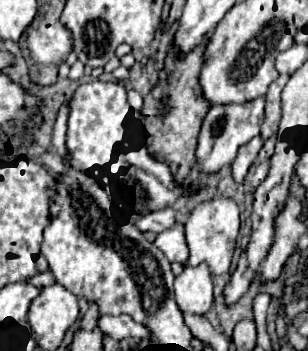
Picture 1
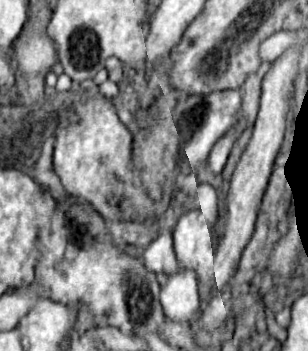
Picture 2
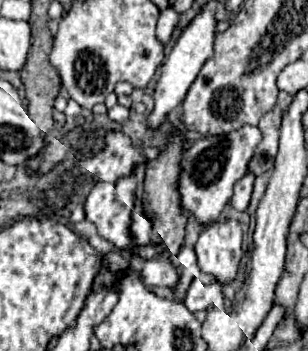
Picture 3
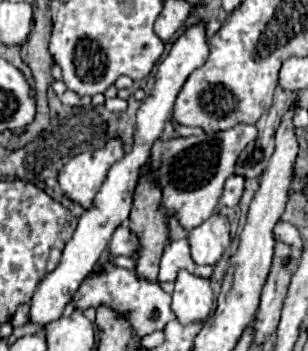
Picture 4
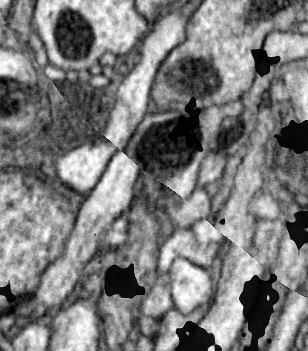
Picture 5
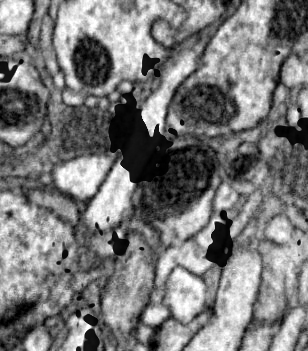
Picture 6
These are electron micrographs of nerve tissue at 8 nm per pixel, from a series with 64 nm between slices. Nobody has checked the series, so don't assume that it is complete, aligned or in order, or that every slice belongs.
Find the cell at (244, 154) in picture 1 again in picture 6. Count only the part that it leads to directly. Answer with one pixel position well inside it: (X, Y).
(225, 199)

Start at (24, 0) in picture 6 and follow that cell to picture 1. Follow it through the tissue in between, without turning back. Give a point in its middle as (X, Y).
(12, 9)

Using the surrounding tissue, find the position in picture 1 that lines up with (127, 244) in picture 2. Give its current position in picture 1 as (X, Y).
(139, 232)

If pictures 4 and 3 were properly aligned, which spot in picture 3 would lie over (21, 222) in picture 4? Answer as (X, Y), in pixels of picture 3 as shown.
(47, 258)

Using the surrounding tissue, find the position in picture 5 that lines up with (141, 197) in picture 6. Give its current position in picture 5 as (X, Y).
(142, 187)

